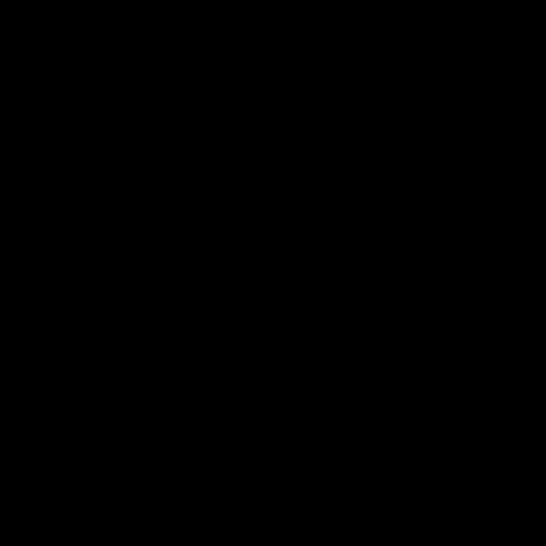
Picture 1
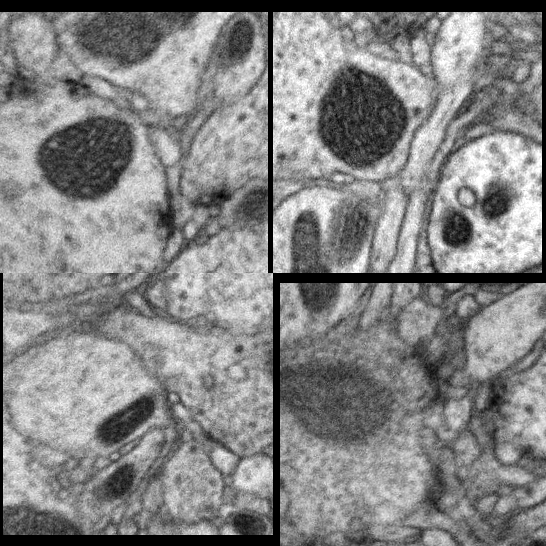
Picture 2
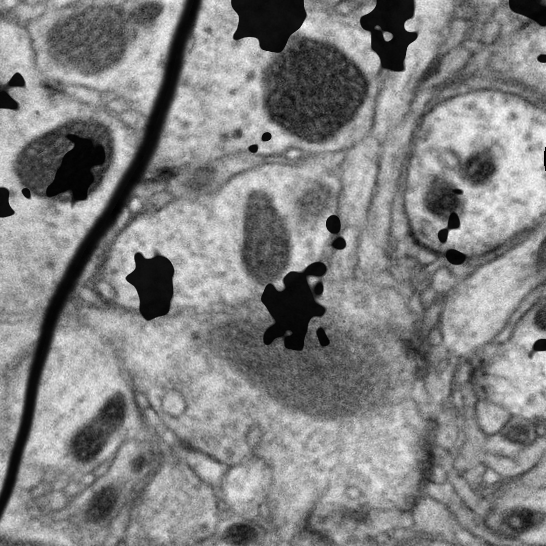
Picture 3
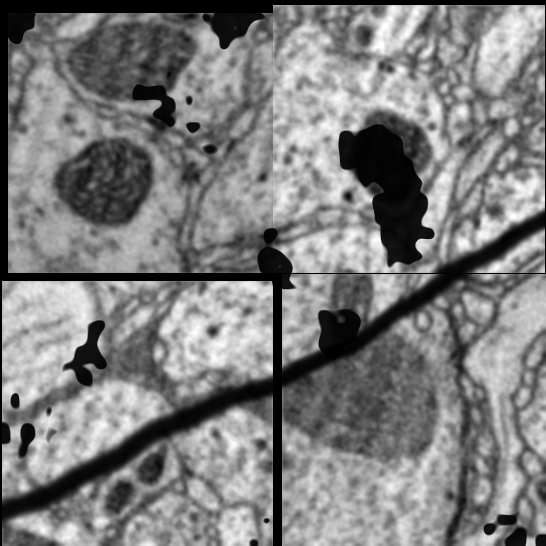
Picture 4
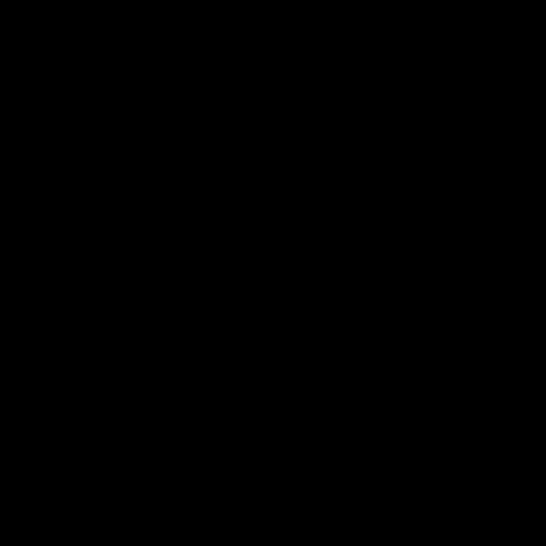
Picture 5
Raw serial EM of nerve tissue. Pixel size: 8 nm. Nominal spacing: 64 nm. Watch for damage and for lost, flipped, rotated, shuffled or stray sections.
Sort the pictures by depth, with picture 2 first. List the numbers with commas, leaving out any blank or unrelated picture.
2, 3, 4

